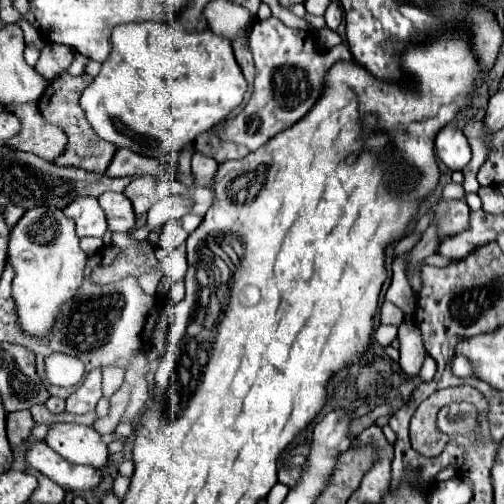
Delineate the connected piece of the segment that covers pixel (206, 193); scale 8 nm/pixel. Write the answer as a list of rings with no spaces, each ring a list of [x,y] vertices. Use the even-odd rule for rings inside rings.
[[[194,188],[192,196],[194,196],[192,212],[200,214],[200,216],[204,216],[208,212],[208,208],[212,206],[212,202],[216,200],[216,196],[214,196],[214,192],[210,188]]]

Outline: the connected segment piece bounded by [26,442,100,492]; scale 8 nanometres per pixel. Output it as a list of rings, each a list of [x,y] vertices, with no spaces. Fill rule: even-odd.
[[[36,442],[30,446],[26,460],[32,468],[36,468],[52,482],[60,484],[64,490],[70,490],[70,492],[86,492],[98,486],[100,482],[100,472],[96,468],[72,464],[60,458],[52,448],[48,448],[42,442]]]

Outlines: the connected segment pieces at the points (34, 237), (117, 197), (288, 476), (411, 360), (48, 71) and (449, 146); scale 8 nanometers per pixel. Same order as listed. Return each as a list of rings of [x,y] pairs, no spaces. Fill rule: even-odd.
[[[36,206],[32,210],[26,210],[26,214],[12,230],[10,248],[8,248],[8,262],[16,270],[16,276],[12,282],[12,296],[18,308],[20,326],[30,336],[46,336],[56,322],[60,304],[68,302],[78,292],[84,278],[84,266],[86,266],[86,252],[80,248],[78,242],[80,238],[74,230],[74,222],[66,218],[64,212],[56,206]]]
[[[106,192],[98,200],[100,200],[100,206],[106,214],[108,228],[112,232],[130,232],[130,230],[134,230],[134,224],[136,224],[134,208],[124,194]]]
[[[300,466],[298,468],[292,468],[292,470],[288,470],[288,468],[280,468],[280,472],[278,472],[278,478],[280,478],[280,482],[284,482],[284,484],[288,484],[288,486],[294,486],[296,482],[298,482],[298,478],[300,478]]]
[[[400,324],[398,328],[398,340],[400,340],[400,370],[406,376],[416,376],[422,368],[422,360],[426,356],[422,334],[414,324]]]
[[[46,42],[40,52],[40,60],[36,64],[36,72],[42,74],[46,80],[54,80],[70,66],[72,60],[74,52],[68,46],[56,46],[54,42]]]
[[[444,126],[436,134],[436,154],[450,170],[462,170],[472,156],[466,136],[454,126]]]

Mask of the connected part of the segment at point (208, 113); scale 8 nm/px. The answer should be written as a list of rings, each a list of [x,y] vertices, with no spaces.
[[[138,22],[120,24],[112,30],[112,52],[94,82],[82,92],[80,106],[94,132],[106,142],[134,150],[142,156],[160,158],[164,154],[180,152],[184,146],[192,144],[198,134],[214,128],[242,104],[244,94],[246,80],[234,60],[232,44],[226,38],[216,36],[212,30],[186,32],[170,24]]]

